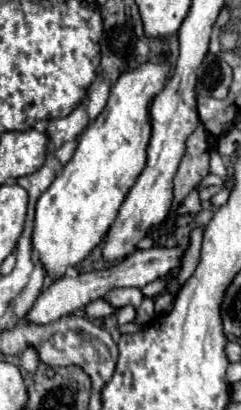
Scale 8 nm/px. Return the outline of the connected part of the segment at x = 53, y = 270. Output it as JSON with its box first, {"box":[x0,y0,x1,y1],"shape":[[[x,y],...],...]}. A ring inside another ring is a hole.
{"box":[33,56,169,278],"shape":[[[163,56],[157,62],[143,62],[135,70],[127,70],[125,74],[121,74],[115,86],[111,88],[111,96],[107,100],[105,110],[81,132],[73,158],[63,166],[61,174],[53,180],[53,184],[37,200],[33,248],[51,278],[63,276],[69,266],[77,266],[105,238],[129,188],[135,184],[137,176],[145,168],[145,160],[147,160],[145,150],[147,150],[149,136],[151,136],[149,108],[151,108],[153,98],[165,86],[167,74],[169,74],[169,62]]]}

